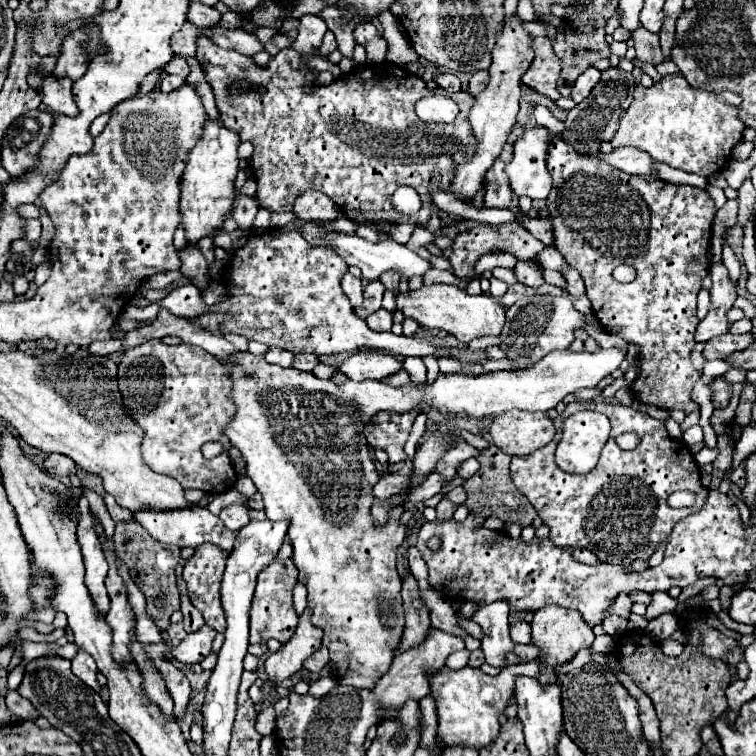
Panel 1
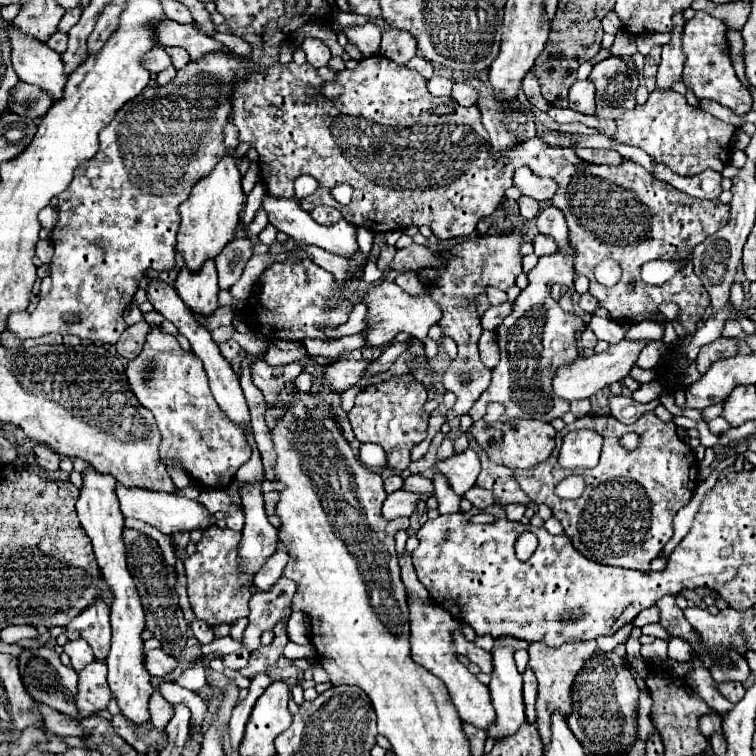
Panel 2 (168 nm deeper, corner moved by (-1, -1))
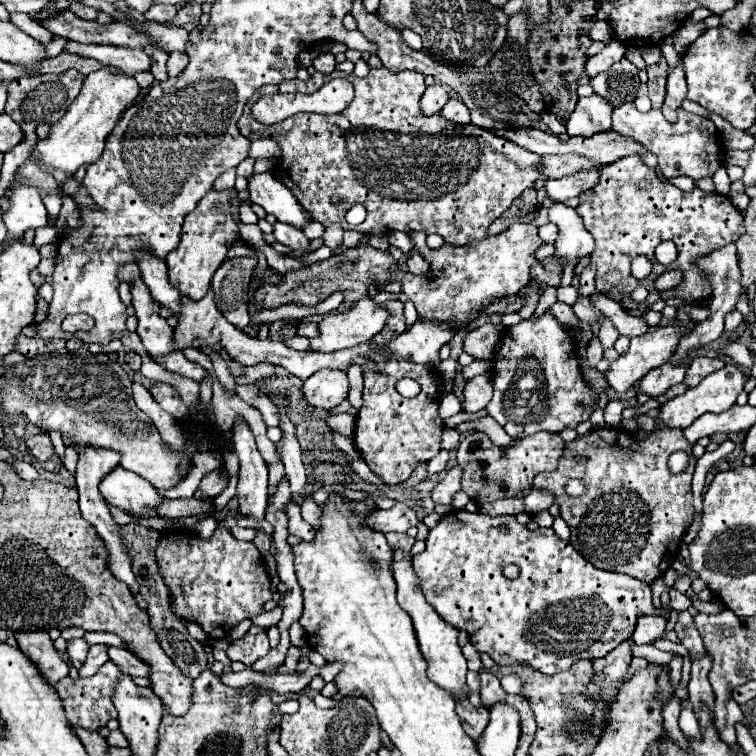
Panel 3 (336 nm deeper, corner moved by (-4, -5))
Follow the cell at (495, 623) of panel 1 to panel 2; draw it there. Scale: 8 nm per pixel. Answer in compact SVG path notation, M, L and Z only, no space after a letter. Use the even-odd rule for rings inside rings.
M497 639L491 655L493 655L493 671L491 671L491 701L497 711L495 723L487 729L487 735L501 739L505 735L513 735L521 723L525 723L525 707L523 707L523 691L521 691L521 673L513 661L513 647L503 645Z

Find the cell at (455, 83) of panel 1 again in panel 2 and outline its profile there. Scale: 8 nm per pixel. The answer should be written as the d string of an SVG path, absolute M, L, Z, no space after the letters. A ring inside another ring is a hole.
M435 75L433 79L427 81L427 89L435 97L449 97L451 95L451 87L453 87L453 79L447 79L447 77Z

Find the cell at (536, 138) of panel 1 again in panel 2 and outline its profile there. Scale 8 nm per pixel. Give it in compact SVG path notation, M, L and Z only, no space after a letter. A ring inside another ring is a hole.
M519 167L515 171L513 183L521 191L521 195L533 197L537 201L549 201L557 189L557 183L553 179L537 177L537 175L533 175L533 171L529 171L529 167Z

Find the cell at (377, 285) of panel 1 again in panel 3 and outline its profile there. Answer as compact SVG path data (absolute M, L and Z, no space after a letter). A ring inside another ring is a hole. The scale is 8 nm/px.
M300 321L296 335L300 335L300 337L316 337L318 335L318 325L314 321Z

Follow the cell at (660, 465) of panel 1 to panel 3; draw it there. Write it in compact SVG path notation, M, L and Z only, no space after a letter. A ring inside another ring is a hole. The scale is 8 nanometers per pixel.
M594 429L586 435L580 435L572 449L576 455L582 457L582 461L570 459L570 443L564 449L564 455L560 459L560 465L552 473L540 473L534 479L536 489L548 489L556 495L556 503L560 505L562 519L570 527L570 543L572 547L588 559L594 567L624 573L630 577L636 577L644 583L652 583L658 579L676 559L680 541L688 529L688 525L694 519L694 507L692 507L692 473L696 467L696 457L692 455L692 443L688 443L680 429L660 429L652 431L646 441L638 441L630 433L618 431L618 429ZM616 441L634 441L630 447L618 447ZM674 451L686 451L690 453L690 465L684 473L674 475L668 469L668 457ZM570 479L580 479L586 487L586 491L580 497L568 497L564 493L564 487Z

